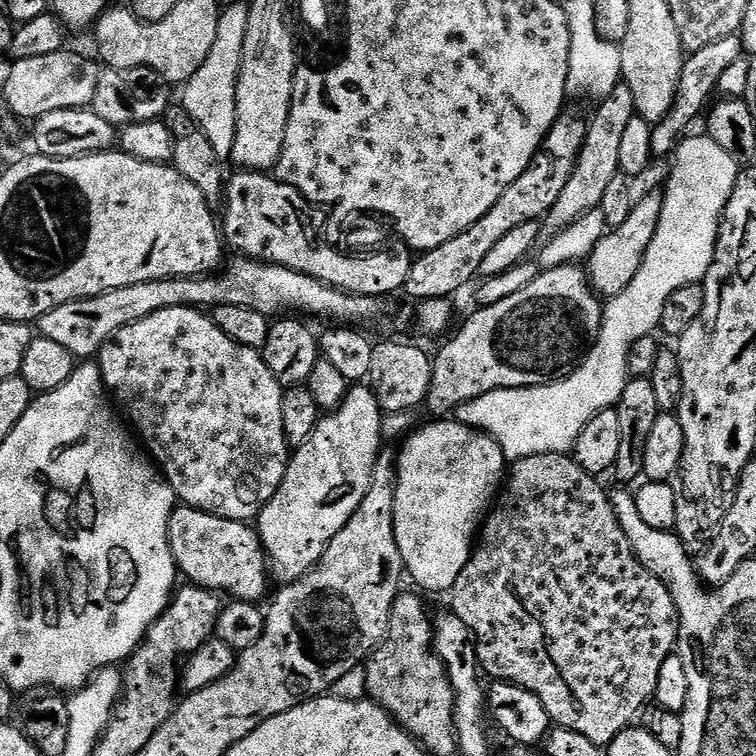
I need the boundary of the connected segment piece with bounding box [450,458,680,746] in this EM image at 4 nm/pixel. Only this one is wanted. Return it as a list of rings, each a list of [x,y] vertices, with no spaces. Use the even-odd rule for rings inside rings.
[[[573,458],[568,463],[568,504],[560,506],[560,502],[552,502],[550,508],[546,508],[544,512],[544,504],[542,508],[538,508],[536,504],[530,506],[530,502],[522,502],[524,506],[520,506],[520,502],[502,502],[497,499],[483,521],[482,531],[471,558],[466,562],[462,574],[458,574],[458,582],[454,582],[450,590],[450,608],[472,631],[477,661],[487,675],[489,672],[493,676],[493,681],[516,684],[527,692],[533,692],[542,702],[542,706],[546,706],[548,719],[553,725],[569,728],[590,738],[590,742],[607,746],[615,736],[622,734],[622,730],[633,727],[635,720],[632,719],[636,715],[637,719],[645,711],[649,701],[655,697],[662,664],[668,656],[673,655],[675,648],[672,647],[675,644],[677,647],[678,644],[680,613],[676,611],[672,591],[655,574],[646,570],[646,566],[642,566],[642,562],[634,554],[632,544],[614,514],[612,497],[607,491],[604,493],[600,483],[597,477],[582,470],[582,466],[578,466],[578,462]]]

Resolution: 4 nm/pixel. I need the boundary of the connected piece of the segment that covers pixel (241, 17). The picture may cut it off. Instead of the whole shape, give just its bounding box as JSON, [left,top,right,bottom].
[182,4,249,162]

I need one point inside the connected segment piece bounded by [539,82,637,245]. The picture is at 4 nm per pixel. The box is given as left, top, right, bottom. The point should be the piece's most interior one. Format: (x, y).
(597, 165)

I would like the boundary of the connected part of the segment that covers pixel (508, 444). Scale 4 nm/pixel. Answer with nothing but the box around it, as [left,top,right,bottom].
[455,134,738,462]

